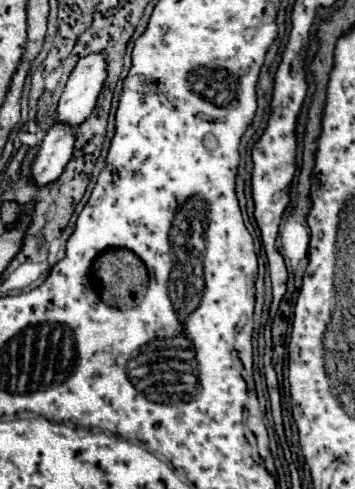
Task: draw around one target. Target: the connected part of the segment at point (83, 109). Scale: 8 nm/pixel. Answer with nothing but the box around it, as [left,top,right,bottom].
[55,54,105,124]

